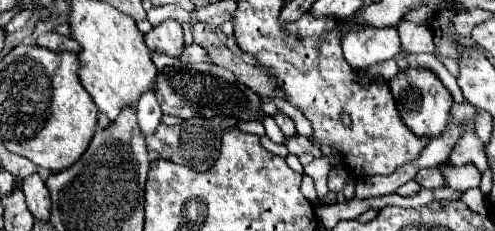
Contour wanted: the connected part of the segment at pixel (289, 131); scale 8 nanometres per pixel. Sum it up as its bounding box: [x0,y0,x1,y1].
[274,112,296,136]

